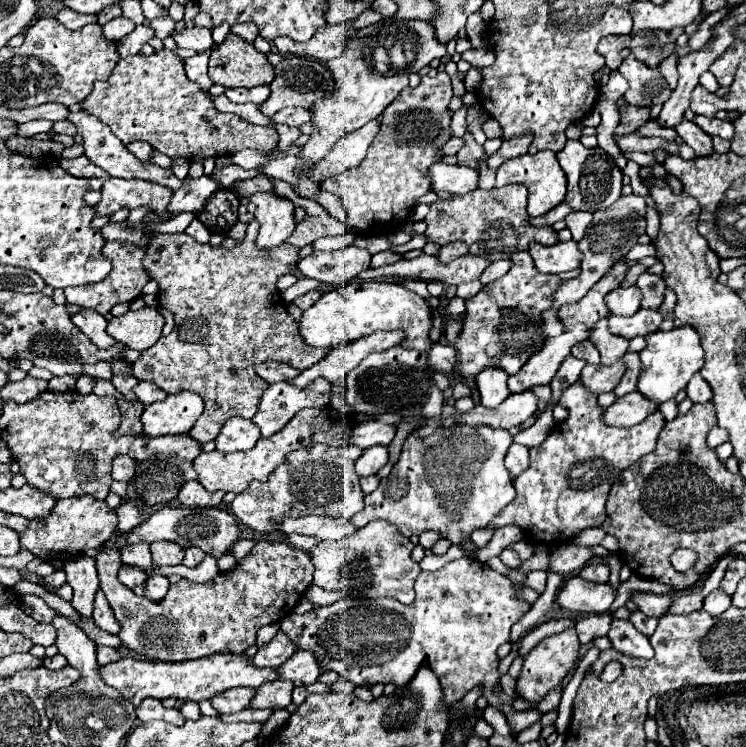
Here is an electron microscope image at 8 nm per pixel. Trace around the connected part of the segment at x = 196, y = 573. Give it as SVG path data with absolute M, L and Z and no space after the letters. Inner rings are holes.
M206 554L206 560L202 560L202 564L198 564L196 568L186 568L184 564L180 564L180 566L156 566L156 568L144 570L144 572L148 576L154 574L162 574L164 576L176 574L186 578L186 580L192 580L192 582L208 582L208 580L212 580L218 574L218 566L216 566L216 558Z

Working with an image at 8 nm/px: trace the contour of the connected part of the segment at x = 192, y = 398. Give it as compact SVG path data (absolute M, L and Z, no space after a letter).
M178 392L162 402L144 408L142 426L146 436L166 436L166 434L186 434L200 418L204 402L194 392Z

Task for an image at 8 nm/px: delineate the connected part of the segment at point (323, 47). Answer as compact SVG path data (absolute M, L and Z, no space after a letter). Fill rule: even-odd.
M326 24L322 26L312 40L300 44L286 36L280 36L274 40L274 46L280 54L296 54L296 56L312 56L320 60L334 60L344 52L344 40L348 32L344 24Z

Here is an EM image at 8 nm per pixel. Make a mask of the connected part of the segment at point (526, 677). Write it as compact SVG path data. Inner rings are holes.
M568 628L560 634L544 638L536 648L532 648L524 656L524 666L522 666L522 672L516 680L516 694L524 700L540 702L548 694L548 690L556 688L566 678L568 670L574 666L574 662L578 658L578 650L580 650L580 642L578 642L574 628Z

